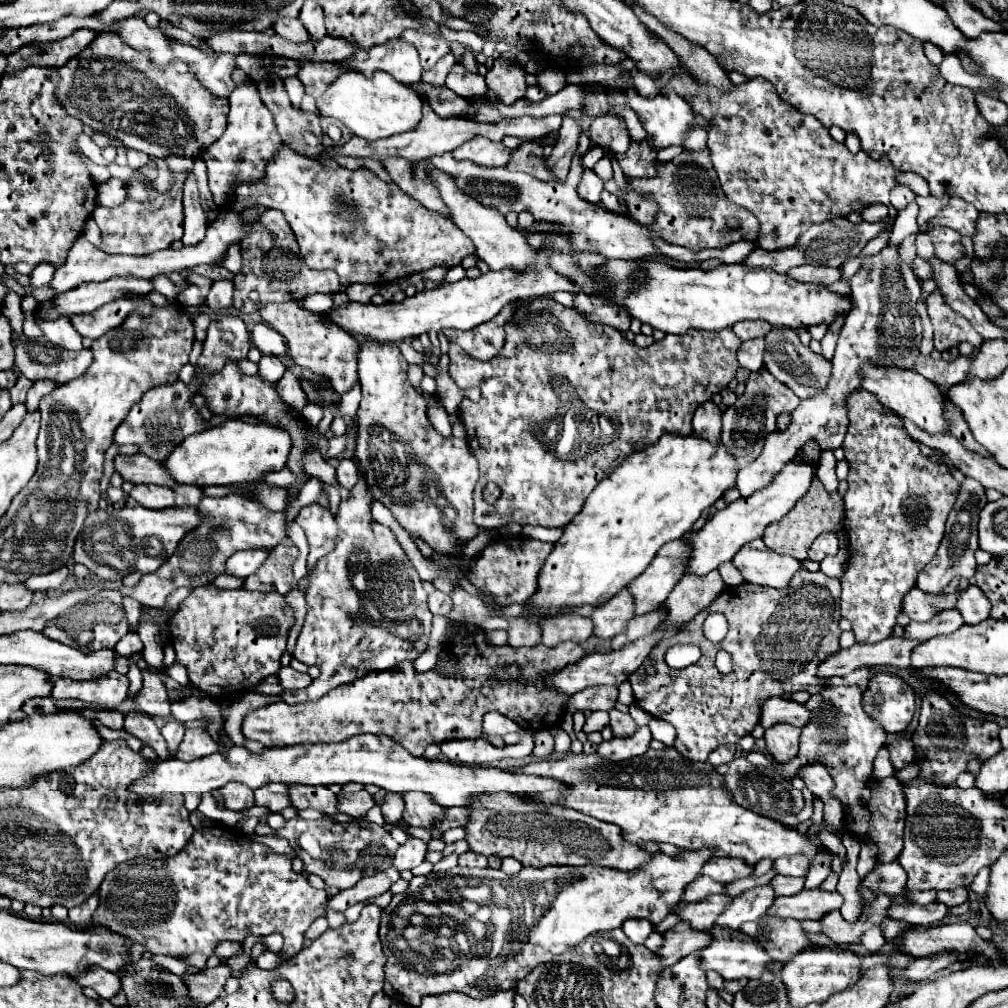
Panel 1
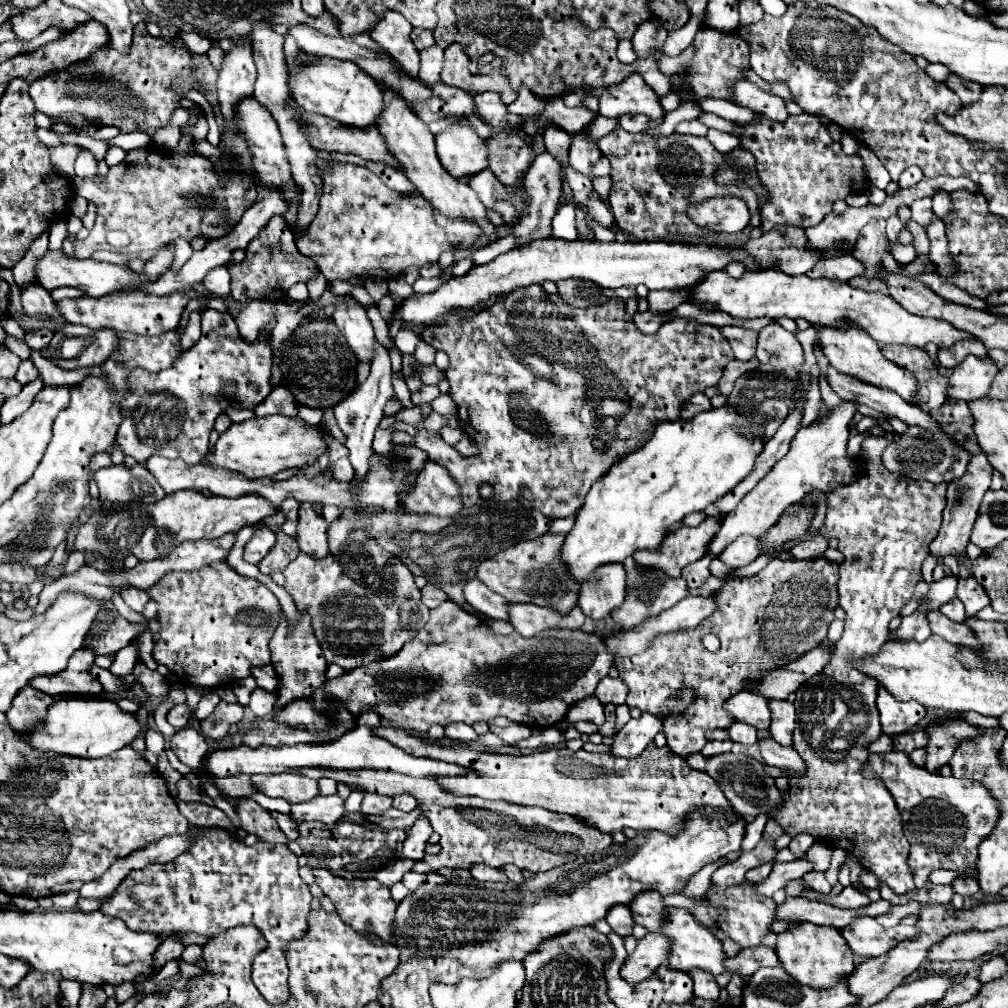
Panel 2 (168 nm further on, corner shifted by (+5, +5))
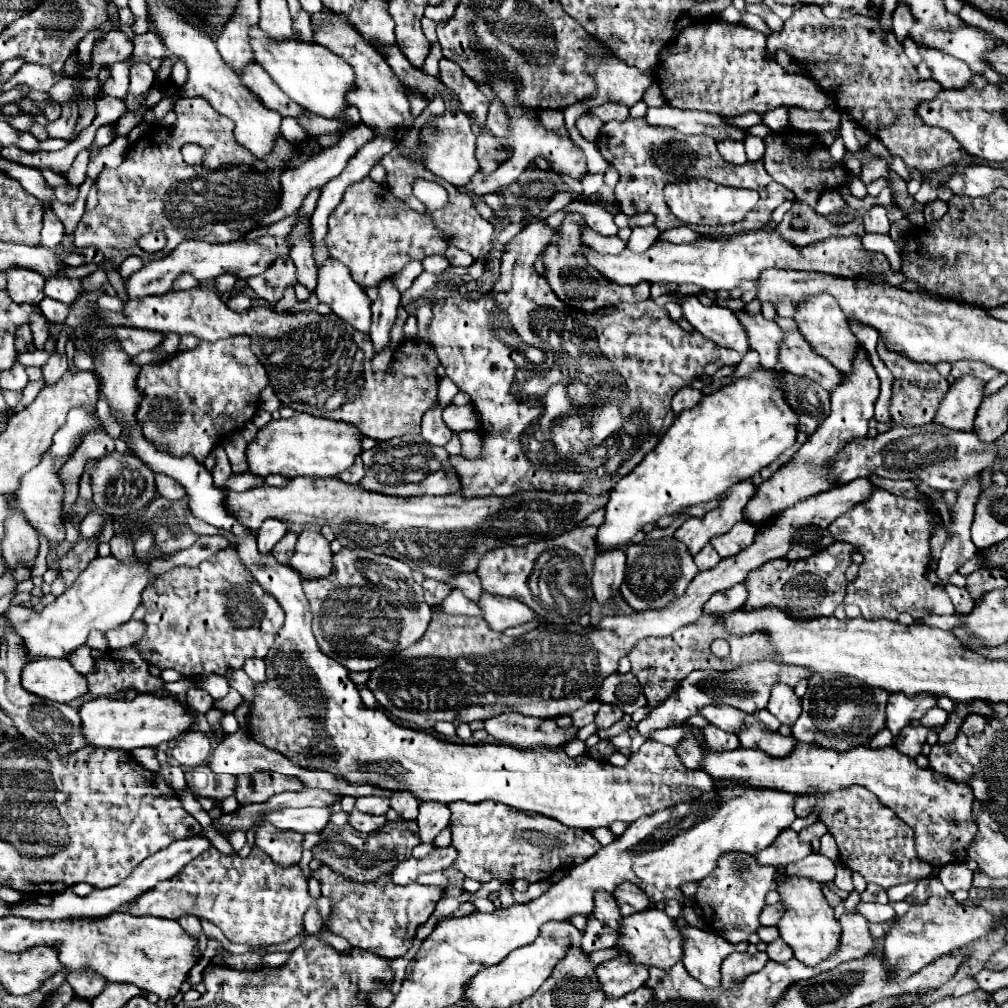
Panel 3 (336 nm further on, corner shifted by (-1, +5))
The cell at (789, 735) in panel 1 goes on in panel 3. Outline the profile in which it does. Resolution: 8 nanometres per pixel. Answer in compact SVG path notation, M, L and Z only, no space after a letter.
M776 684L772 688L768 710L780 720L780 724L794 726L794 722L802 712L802 706L800 706L800 698L794 694L792 688L784 688L782 684Z

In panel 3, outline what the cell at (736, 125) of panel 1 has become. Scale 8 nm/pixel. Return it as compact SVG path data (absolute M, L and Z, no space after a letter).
M796 132L768 134L764 138L764 144L766 144L764 166L768 174L780 184L784 184L788 190L792 190L796 196L794 202L798 204L808 204L810 208L816 208L824 190L834 190L838 186L848 184L850 172L846 170L846 166L842 162L832 162L832 156L826 150L826 146L812 134L796 134Z

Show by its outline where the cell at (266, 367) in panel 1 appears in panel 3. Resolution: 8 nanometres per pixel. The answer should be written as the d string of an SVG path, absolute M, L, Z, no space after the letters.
M242 334L216 342L200 340L194 350L178 352L160 364L146 364L140 368L136 382L142 400L134 416L136 422L142 426L144 438L152 446L160 448L160 452L166 452L170 456L194 456L196 462L202 464L224 434L242 428L258 412L260 392L268 384L268 374L260 358L252 352L250 338Z

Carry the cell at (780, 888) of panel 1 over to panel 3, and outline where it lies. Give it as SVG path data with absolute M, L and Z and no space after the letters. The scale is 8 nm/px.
M842 862L836 864L836 876L834 876L834 884L844 890L844 892L850 892L854 890L852 886L852 880L850 880L850 868L846 868Z

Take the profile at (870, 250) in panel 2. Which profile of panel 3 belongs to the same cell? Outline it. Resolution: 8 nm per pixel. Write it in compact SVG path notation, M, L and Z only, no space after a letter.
M874 206L863 215L866 232L876 232L876 234L888 234L890 230L890 221L887 217L887 211L884 206Z

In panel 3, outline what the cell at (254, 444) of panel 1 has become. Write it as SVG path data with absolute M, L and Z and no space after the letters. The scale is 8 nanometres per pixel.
M294 414L292 418L272 420L258 430L256 438L246 446L246 460L252 474L268 476L282 474L286 478L294 476L338 476L342 470L350 468L354 458L362 452L360 448L362 432L352 424L336 422L328 418L316 418L310 414Z

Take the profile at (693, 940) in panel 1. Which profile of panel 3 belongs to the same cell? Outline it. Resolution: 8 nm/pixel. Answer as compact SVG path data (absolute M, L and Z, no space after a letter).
M618 956L610 962L604 962L596 968L598 980L602 982L602 990L606 998L624 996L648 980L648 966L646 964L632 964L630 956Z

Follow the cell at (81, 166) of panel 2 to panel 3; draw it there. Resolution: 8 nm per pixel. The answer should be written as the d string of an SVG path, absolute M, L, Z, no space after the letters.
M68 102L68 104L62 104L62 116L48 124L48 136L50 138L62 138L66 142L72 142L76 140L76 124L78 124L78 106L76 102Z

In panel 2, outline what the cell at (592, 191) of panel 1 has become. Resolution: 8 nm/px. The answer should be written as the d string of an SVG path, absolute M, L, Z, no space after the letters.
M578 134L578 136L572 136L572 148L570 148L570 166L586 176L592 176L590 170L592 166L600 160L602 152L600 148L596 146L596 142L586 134Z

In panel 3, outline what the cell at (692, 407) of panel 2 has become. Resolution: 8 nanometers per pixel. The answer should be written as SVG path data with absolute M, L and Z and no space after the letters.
M682 388L680 392L676 392L676 396L672 398L672 410L674 414L678 416L680 412L688 410L688 408L694 408L702 402L704 394L700 390L694 390L694 388Z

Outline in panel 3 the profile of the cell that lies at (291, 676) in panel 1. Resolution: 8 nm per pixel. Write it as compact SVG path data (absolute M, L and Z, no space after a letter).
M248 658L246 664L244 664L244 672L246 672L256 684L266 682L266 666L264 666L264 660Z

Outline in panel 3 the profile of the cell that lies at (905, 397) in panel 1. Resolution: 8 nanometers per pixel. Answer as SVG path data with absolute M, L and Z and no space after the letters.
M820 294L820 296L816 296L816 300L808 300L808 304L804 304L804 308L796 308L794 320L798 322L802 336L812 344L812 348L820 356L828 358L840 372L844 372L844 374L852 372L856 350L858 350L858 340L850 330L846 314L840 310L838 302L830 294Z

